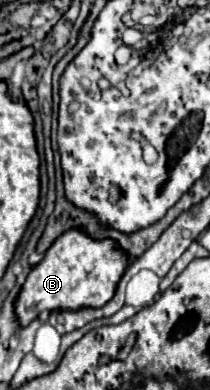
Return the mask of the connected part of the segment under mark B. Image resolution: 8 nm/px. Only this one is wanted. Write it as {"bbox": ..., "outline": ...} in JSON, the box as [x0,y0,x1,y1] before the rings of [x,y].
{"bbox":[16,232,128,326],"outline":[[[64,232],[44,254],[44,260],[32,268],[16,300],[16,314],[22,326],[30,324],[44,310],[80,310],[100,308],[116,294],[116,284],[126,272],[128,254],[120,252],[112,238],[92,240],[86,232]]]}

